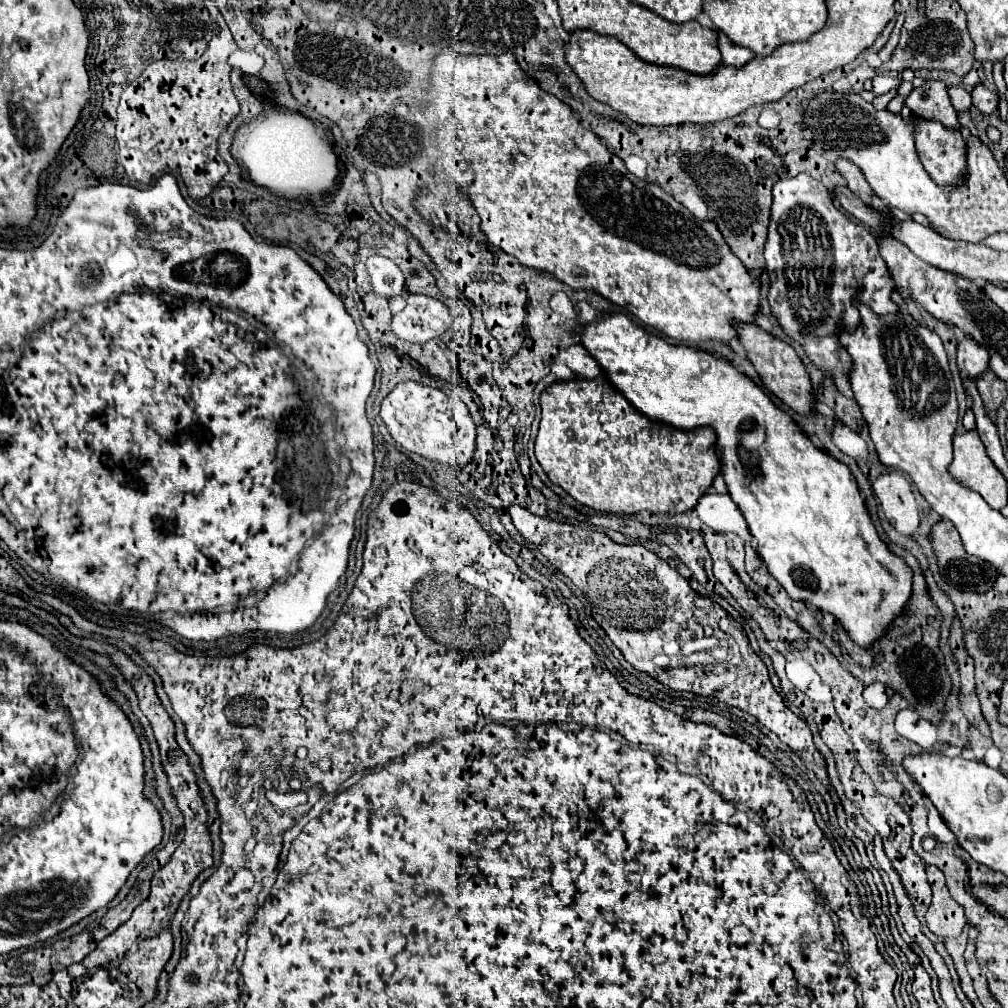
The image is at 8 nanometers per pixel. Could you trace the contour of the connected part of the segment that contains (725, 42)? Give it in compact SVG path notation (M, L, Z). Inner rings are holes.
M722 32L718 34L718 50L722 52L722 62L728 66L744 66L748 60L752 60L756 54L748 48L740 48L736 44L732 44Z

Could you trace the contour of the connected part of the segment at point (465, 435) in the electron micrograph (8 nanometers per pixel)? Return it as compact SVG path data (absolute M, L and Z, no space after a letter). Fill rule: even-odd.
M400 382L382 400L380 418L392 438L408 452L452 466L466 466L472 462L476 448L476 426L460 398L446 396L438 388L430 388L418 382Z

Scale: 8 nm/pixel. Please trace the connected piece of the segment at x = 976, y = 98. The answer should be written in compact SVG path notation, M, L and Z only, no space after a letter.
M978 84L978 86L974 86L974 90L972 90L972 104L974 104L980 112L990 114L990 112L994 112L994 110L998 108L998 96L996 96L996 92L988 90L984 84Z

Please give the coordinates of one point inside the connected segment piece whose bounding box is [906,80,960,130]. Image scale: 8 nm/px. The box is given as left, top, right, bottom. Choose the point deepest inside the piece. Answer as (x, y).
(931, 102)

